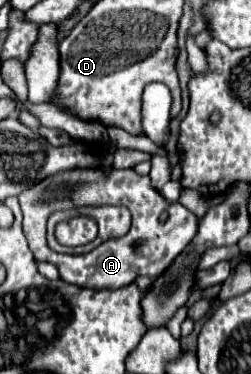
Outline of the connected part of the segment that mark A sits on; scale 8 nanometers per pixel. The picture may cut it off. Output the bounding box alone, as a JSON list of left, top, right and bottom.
[18,168,198,288]

